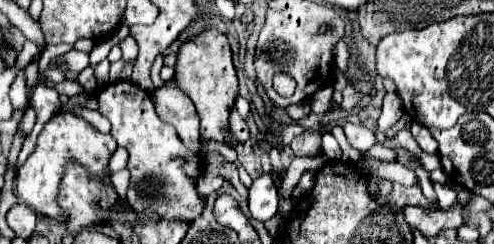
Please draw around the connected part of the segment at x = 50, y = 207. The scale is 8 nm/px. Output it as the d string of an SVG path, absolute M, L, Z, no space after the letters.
M57 113L51 121L45 123L39 139L37 139L37 149L29 155L29 159L21 165L17 171L17 197L29 205L33 211L43 213L51 219L59 219L61 211L57 205L57 185L61 181L61 173L65 169L65 163L77 161L79 165L85 165L91 169L91 173L99 181L109 181L109 157L115 151L117 143L113 141L111 135L99 133L91 123L87 123L83 117L75 113Z

